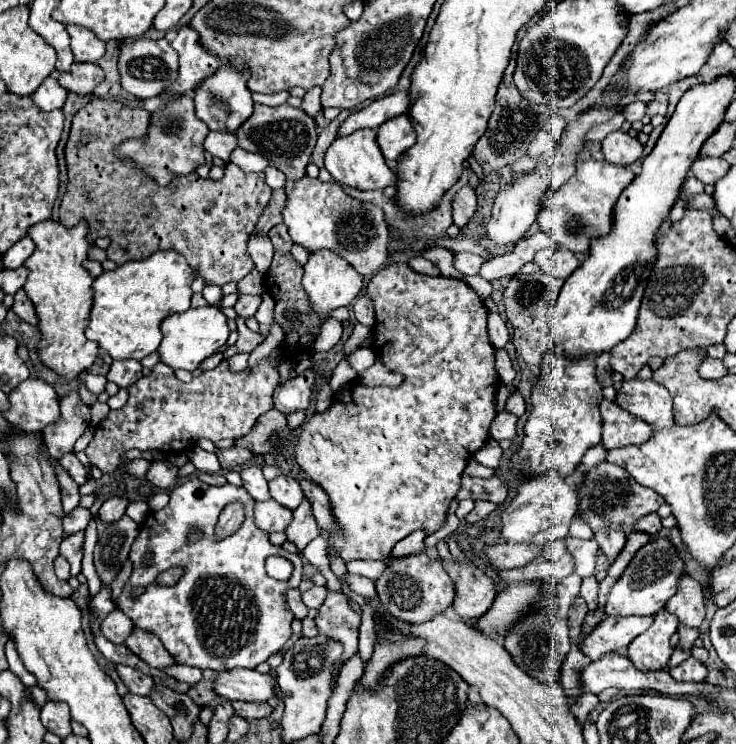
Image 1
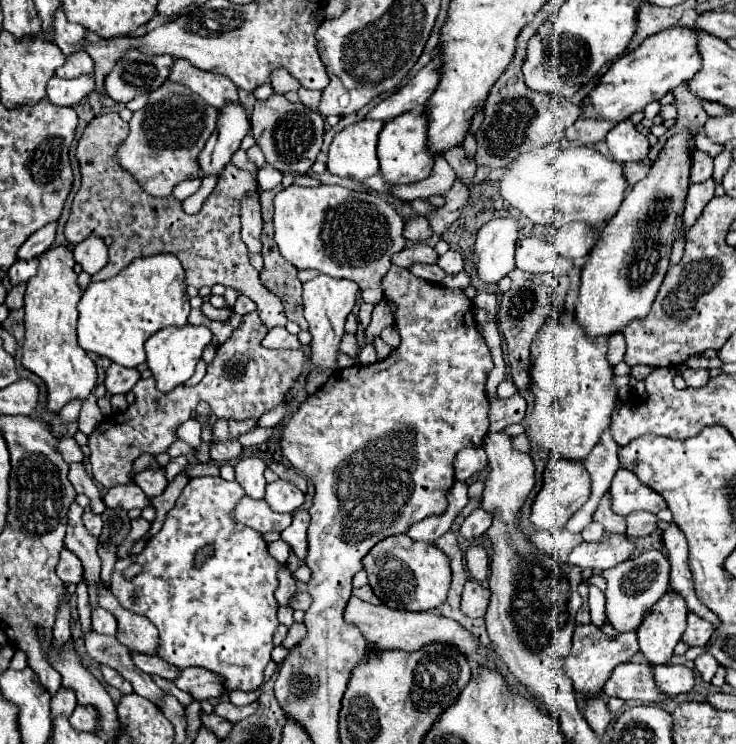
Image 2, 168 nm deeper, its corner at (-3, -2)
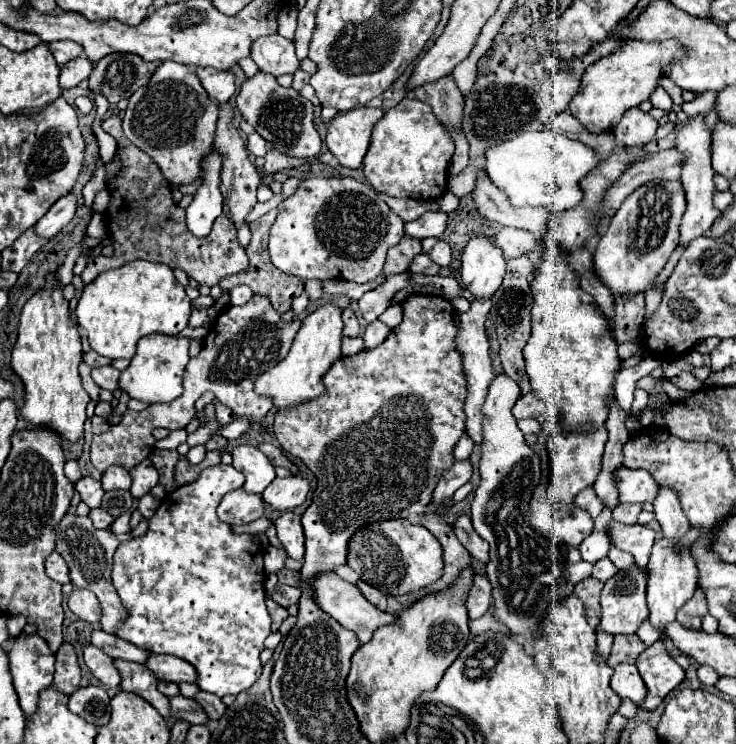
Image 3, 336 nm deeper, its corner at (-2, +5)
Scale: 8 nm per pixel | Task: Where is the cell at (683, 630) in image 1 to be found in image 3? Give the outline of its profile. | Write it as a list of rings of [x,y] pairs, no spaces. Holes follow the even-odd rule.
[[[698,587],[694,597],[678,611],[678,621],[686,627],[694,627],[694,629],[700,629],[700,621],[702,617],[708,613],[706,609],[706,597],[704,597],[704,591]]]

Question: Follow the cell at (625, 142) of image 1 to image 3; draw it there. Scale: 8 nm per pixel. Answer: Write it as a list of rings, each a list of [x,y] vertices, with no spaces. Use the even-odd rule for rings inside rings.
[[[638,107],[626,109],[620,123],[614,127],[614,137],[624,147],[644,147],[652,141],[658,129],[658,121],[650,115],[640,111]]]

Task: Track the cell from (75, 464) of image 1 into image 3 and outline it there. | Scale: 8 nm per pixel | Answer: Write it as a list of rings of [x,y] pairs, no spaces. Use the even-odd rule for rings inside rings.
[[[84,477],[84,479],[80,479],[80,481],[76,483],[76,491],[80,493],[80,499],[82,499],[90,509],[100,507],[100,501],[102,501],[102,495],[104,495],[100,481],[96,481],[96,479],[92,479],[92,477]]]

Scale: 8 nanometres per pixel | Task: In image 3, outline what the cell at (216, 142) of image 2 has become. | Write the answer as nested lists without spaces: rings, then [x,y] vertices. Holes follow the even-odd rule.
[[[214,149],[204,161],[204,183],[186,209],[186,225],[194,237],[208,237],[208,233],[212,231],[212,223],[222,213],[222,195],[218,189],[220,169],[222,157]]]

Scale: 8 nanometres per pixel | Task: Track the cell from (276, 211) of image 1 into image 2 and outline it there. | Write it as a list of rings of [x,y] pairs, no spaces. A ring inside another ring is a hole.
[[[277,186],[277,188],[269,190],[269,192],[261,192],[261,214],[263,214],[265,222],[273,222],[273,198],[281,188],[283,186]]]

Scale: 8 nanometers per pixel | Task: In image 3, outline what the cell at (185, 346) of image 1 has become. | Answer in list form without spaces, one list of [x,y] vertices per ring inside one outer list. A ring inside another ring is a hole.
[[[146,335],[138,341],[136,353],[130,359],[130,365],[120,373],[118,387],[126,391],[132,399],[146,401],[146,403],[168,403],[184,391],[182,387],[182,373],[188,357],[188,343],[190,339],[184,337],[164,337],[164,335]]]

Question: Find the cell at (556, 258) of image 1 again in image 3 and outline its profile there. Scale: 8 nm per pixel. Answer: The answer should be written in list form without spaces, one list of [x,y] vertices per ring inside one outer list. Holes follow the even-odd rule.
[[[502,227],[494,235],[496,245],[504,251],[506,257],[520,257],[532,249],[536,249],[536,239],[530,231],[514,229],[514,227]]]

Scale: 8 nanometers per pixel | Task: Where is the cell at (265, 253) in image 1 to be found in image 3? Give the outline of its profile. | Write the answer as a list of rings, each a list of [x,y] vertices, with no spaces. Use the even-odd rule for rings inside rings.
[[[230,103],[220,105],[220,117],[218,117],[218,127],[216,127],[216,139],[214,139],[214,149],[220,151],[220,155],[224,157],[222,161],[222,171],[220,171],[220,189],[222,189],[222,197],[224,197],[224,213],[228,215],[228,219],[236,225],[244,223],[244,217],[252,211],[252,207],[256,205],[256,189],[260,185],[260,175],[258,169],[254,167],[254,163],[248,157],[246,145],[240,137],[238,127],[234,127],[232,123],[234,111],[230,107]]]

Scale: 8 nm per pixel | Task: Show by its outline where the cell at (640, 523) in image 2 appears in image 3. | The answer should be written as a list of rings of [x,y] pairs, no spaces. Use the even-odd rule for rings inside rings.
[[[618,503],[612,509],[612,517],[614,517],[614,521],[620,521],[624,525],[634,525],[640,511],[642,511],[642,505],[638,505],[638,503]]]

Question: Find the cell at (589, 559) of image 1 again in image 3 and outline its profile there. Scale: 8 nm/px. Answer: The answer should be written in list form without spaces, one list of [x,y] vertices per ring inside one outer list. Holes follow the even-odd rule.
[[[588,487],[584,489],[584,493],[578,493],[576,495],[576,501],[574,501],[578,507],[586,509],[590,513],[592,519],[596,519],[600,515],[600,511],[604,509],[604,503],[600,501],[600,497],[594,493],[594,487]]]

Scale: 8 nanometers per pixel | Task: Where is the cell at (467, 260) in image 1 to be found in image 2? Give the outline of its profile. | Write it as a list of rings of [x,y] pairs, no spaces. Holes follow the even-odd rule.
[[[449,250],[449,252],[445,252],[443,256],[439,256],[439,262],[437,262],[447,274],[457,274],[457,272],[461,272],[463,268],[465,268],[465,260],[463,260],[463,256],[459,254],[459,252],[455,252],[455,250]]]

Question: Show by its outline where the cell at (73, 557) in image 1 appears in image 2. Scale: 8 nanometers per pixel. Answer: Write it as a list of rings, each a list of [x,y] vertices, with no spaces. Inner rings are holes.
[[[67,548],[61,550],[61,558],[57,564],[57,576],[65,584],[79,584],[83,580],[83,564],[81,560]]]

